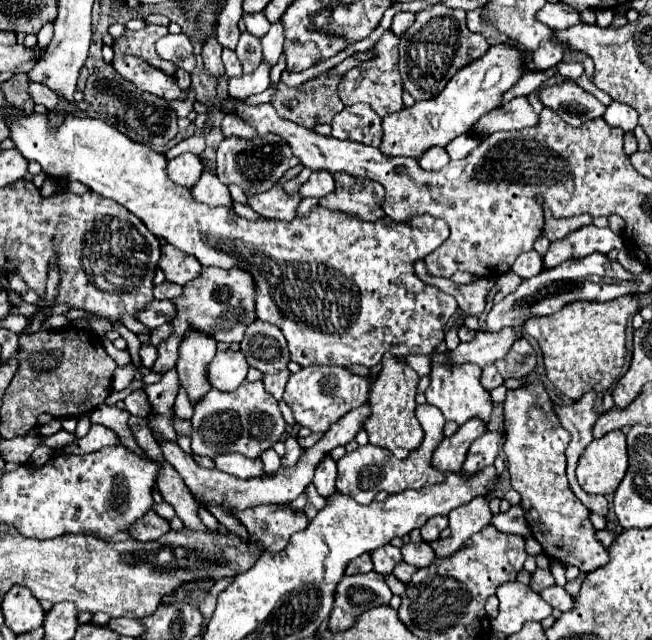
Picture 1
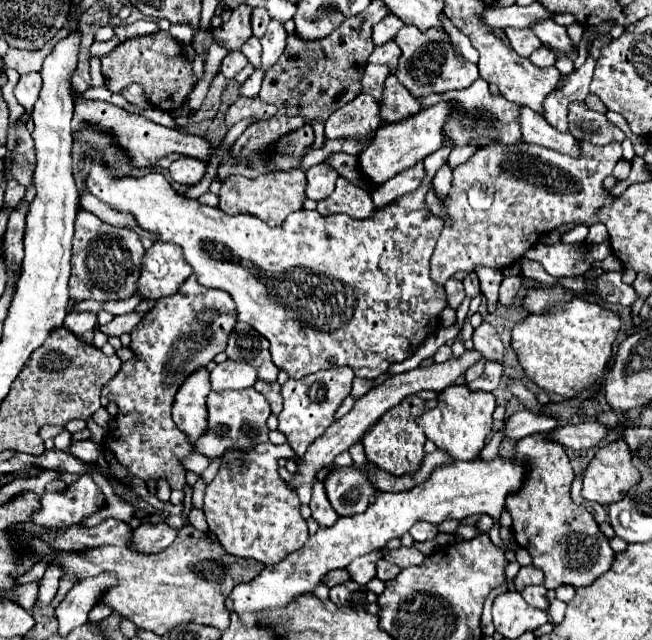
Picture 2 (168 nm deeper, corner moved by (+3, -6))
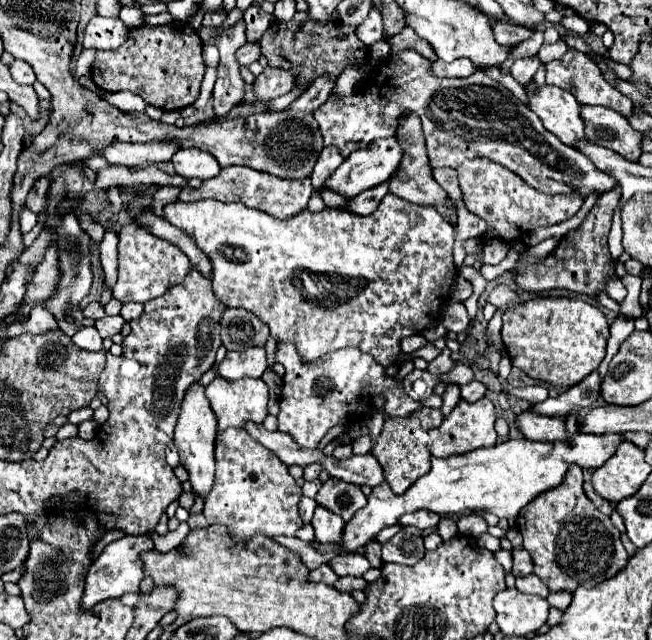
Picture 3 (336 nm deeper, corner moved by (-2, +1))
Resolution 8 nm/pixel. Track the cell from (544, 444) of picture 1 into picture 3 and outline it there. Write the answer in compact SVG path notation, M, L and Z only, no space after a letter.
M571 467L565 475L561 487L541 493L529 505L525 505L517 515L517 529L523 535L523 547L531 553L533 573L549 587L549 591L569 591L573 593L579 585L597 587L605 579L615 577L627 565L627 551L621 545L619 531L611 523L607 515L603 515L585 495L583 491L583 471L579 467Z

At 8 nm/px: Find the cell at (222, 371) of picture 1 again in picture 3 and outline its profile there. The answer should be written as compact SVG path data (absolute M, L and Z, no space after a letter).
M249 347L245 351L229 351L219 367L219 375L231 381L241 377L261 377L267 369L265 347Z

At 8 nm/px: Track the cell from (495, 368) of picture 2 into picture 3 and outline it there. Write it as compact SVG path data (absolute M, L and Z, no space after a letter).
M471 381L469 385L461 385L461 399L467 403L475 403L477 399L485 397L487 387L481 381Z

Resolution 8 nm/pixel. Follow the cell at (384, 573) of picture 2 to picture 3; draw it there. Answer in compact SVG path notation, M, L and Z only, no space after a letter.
M371 539L371 541L365 545L363 555L369 559L371 567L377 567L377 569L379 569L379 567L383 565L383 563L381 563L381 543L379 543L379 541Z

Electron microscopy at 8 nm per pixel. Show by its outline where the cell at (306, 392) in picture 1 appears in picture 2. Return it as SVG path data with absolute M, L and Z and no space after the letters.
M340 366L332 370L318 370L310 376L304 376L300 380L288 380L282 386L282 398L284 398L284 410L278 414L278 430L288 436L288 444L294 448L296 456L302 456L320 434L334 422L334 414L342 400L350 394L354 380L354 370L350 366Z

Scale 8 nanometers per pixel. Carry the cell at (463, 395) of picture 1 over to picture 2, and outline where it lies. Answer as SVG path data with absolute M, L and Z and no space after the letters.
M454 384L438 392L436 402L436 408L424 410L418 418L418 424L426 432L426 438L456 460L474 460L492 432L492 412L496 408L494 394L484 390L470 390L468 384Z

